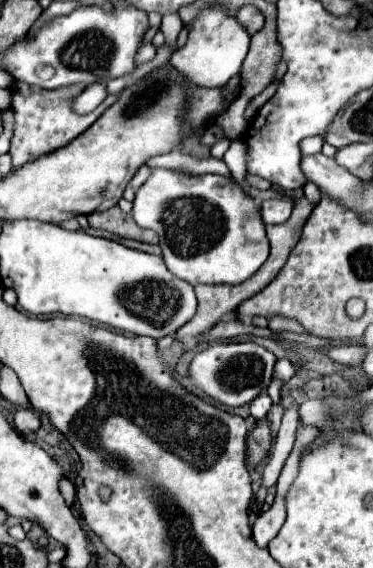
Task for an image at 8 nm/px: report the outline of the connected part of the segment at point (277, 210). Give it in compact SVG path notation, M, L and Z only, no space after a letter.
M265 200L261 204L261 218L265 224L283 224L291 216L291 202L287 200Z

